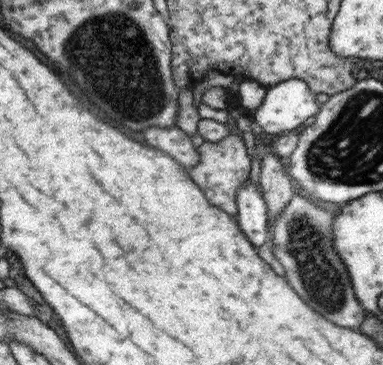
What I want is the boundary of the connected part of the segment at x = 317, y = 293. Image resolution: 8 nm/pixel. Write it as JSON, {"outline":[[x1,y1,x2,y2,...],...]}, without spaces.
{"outline":[[294,193,282,214,278,214,278,218,274,218,270,228,267,228,267,233,272,233,269,239,272,254,284,268,288,284,292,284,292,288,296,288,296,292,300,292,300,296,304,296,304,300,316,308,316,312,324,312,328,320,340,324,342,328,354,328,363,321,366,312,354,296,347,268,344,268,340,256,336,256,335,248,332,248,328,228,332,220,332,212,322,210,299,193]]}

